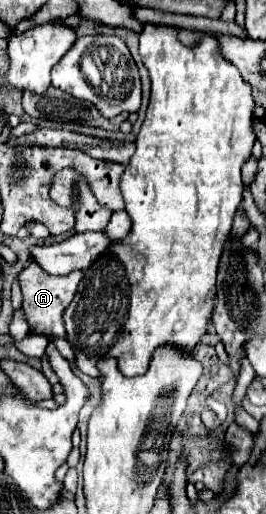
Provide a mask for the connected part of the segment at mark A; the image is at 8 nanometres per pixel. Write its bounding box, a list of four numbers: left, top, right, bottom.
[19,263,83,339]

